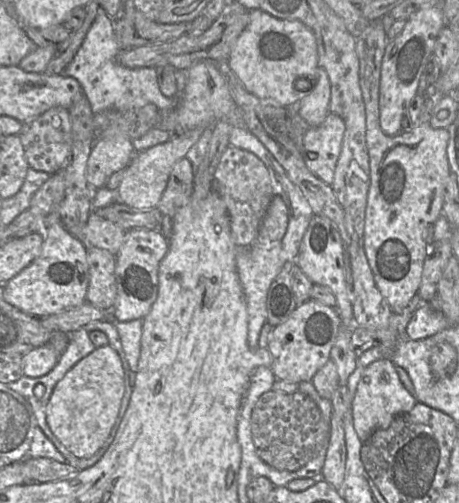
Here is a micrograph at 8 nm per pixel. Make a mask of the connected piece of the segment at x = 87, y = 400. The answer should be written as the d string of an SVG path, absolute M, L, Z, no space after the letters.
M109 345L97 347L77 362L56 384L46 406L46 422L54 436L77 458L93 456L109 439L125 393L125 373L118 353Z

